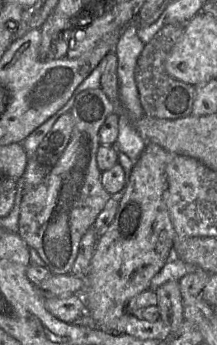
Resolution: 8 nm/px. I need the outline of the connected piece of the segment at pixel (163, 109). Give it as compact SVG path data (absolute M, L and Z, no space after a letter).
M170 23L163 26L152 38L145 44L135 69L135 80L138 88L139 98L145 115L162 119L179 119L192 115L192 108L195 99L195 87L193 85L179 81L170 76L165 67L166 58L178 39L182 36L185 29L184 23Z

